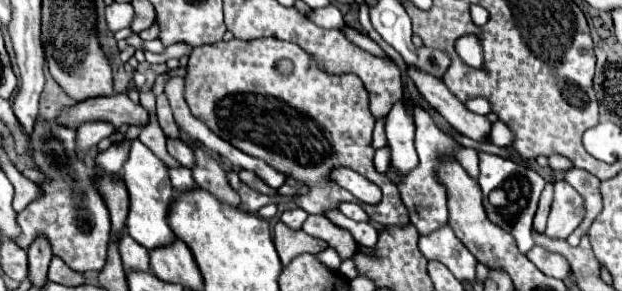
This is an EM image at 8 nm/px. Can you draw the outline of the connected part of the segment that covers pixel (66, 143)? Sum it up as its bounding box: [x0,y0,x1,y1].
[16,120,110,270]

